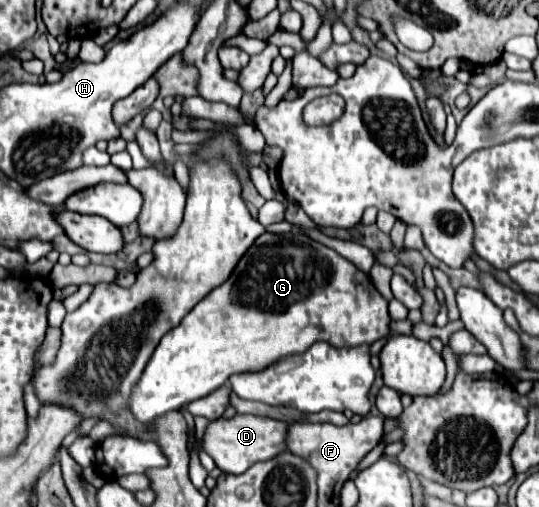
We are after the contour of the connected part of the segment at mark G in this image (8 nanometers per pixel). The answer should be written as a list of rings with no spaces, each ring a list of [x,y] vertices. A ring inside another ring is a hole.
[[[289,232],[289,234],[261,234],[255,244],[247,250],[247,254],[239,260],[237,268],[233,270],[231,278],[227,282],[223,282],[219,288],[215,288],[209,296],[205,296],[183,320],[179,326],[175,326],[173,330],[169,330],[159,346],[155,348],[139,384],[133,388],[133,394],[131,394],[131,400],[129,400],[129,410],[137,416],[139,422],[151,422],[155,416],[161,416],[165,412],[171,412],[171,410],[179,410],[181,406],[187,406],[189,402],[193,400],[199,400],[201,396],[207,396],[211,394],[213,390],[221,388],[229,376],[233,374],[243,374],[243,372],[261,372],[265,370],[267,366],[271,366],[273,362],[285,358],[285,356],[291,356],[291,354],[297,354],[297,352],[305,352],[313,342],[317,340],[323,340],[327,344],[331,344],[333,348],[347,348],[347,346],[361,346],[361,344],[373,344],[375,340],[381,340],[381,338],[387,338],[391,336],[391,330],[389,330],[389,312],[387,312],[387,306],[389,306],[389,300],[385,300],[381,296],[381,292],[373,286],[371,282],[371,276],[365,274],[363,270],[359,270],[351,260],[343,258],[341,254],[337,254],[333,248],[325,248],[317,242],[313,242],[311,238],[307,238],[305,234],[299,234],[299,232]]]

